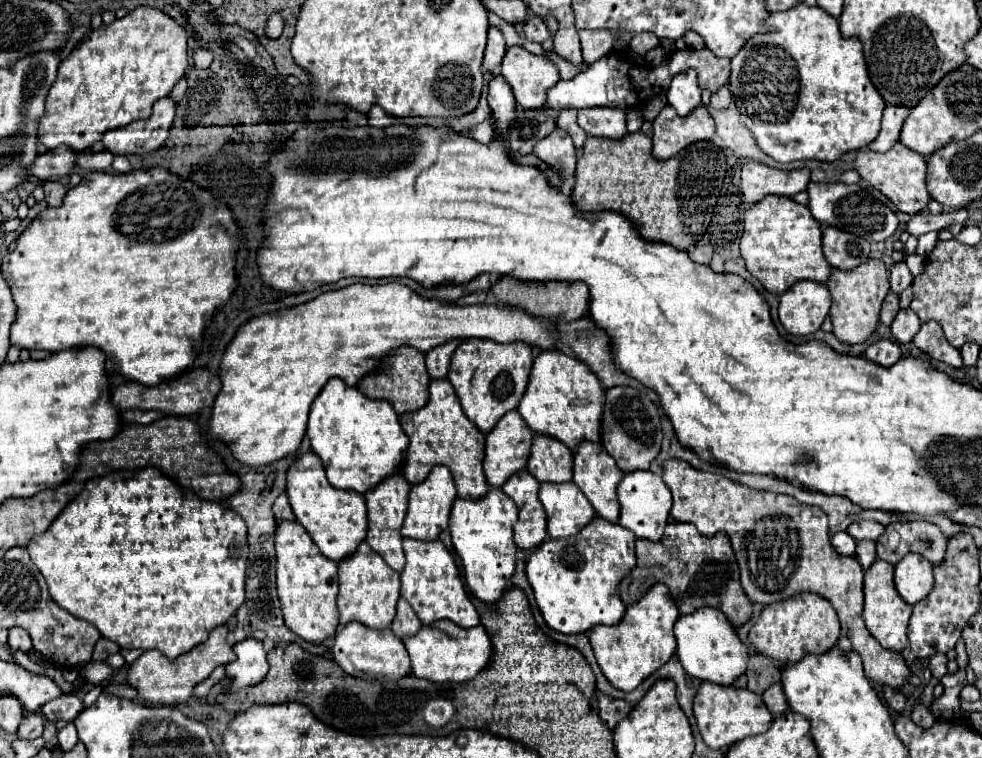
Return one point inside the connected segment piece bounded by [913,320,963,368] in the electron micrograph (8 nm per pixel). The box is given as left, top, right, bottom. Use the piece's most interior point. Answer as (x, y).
(930, 339)

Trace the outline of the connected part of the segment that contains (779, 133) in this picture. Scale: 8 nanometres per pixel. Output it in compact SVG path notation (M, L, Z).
M799 2L785 12L773 12L765 24L773 30L755 34L745 42L745 46L731 60L729 76L733 100L759 148L777 162L833 162L843 152L865 148L879 134L885 102L869 82L859 38L843 38L837 18L827 14L823 8L807 6L805 2Z

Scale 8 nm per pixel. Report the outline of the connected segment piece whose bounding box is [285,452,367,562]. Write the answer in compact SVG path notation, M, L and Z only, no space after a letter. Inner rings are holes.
M305 452L295 458L295 462L287 470L287 490L289 504L297 522L309 532L313 542L319 546L323 556L339 562L353 554L353 550L365 540L367 534L367 518L365 518L365 500L359 492L353 490L337 490L333 488L323 470L321 458L315 452Z

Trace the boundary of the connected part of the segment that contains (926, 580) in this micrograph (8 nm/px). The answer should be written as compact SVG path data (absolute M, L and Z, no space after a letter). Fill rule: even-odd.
M915 552L905 554L895 564L895 586L907 604L919 602L933 588L931 562Z

